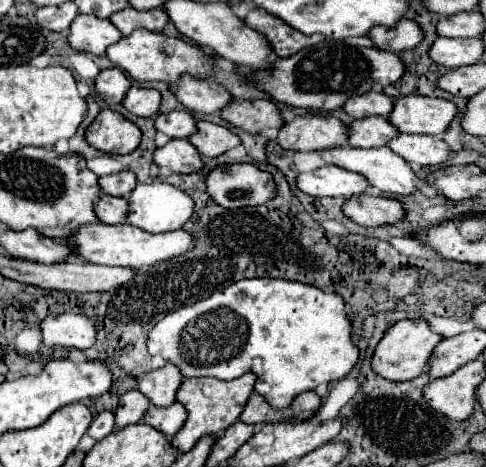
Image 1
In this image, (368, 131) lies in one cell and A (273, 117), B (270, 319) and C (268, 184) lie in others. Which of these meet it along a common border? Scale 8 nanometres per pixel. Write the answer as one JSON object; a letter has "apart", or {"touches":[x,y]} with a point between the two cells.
{"A":"apart","B":"apart","C":"apart"}

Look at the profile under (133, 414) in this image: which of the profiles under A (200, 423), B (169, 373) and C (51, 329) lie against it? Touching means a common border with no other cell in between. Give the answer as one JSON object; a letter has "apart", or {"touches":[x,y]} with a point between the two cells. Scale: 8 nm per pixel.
{"A":"apart","B":{"touches":[144,395]},"C":"apart"}

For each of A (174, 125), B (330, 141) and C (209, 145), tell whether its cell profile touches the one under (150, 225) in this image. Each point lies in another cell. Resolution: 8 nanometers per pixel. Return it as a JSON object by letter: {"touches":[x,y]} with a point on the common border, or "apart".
{"A":"apart","B":"apart","C":"apart"}

